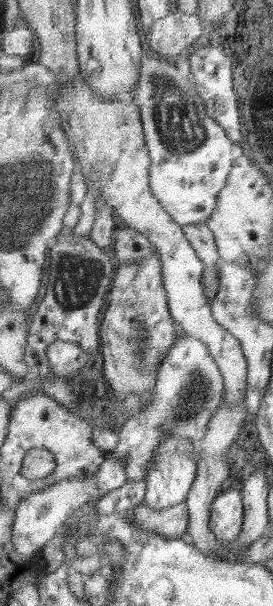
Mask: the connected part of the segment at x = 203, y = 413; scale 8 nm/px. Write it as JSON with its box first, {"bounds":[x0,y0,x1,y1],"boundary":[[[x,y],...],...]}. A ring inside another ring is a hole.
{"bounds":[106,333,225,481],"boundary":[[[183,333],[176,346],[158,366],[158,383],[150,406],[146,411],[128,419],[119,433],[120,439],[113,450],[106,452],[106,459],[119,459],[126,468],[129,481],[147,480],[147,462],[153,459],[166,434],[192,438],[199,444],[208,434],[209,423],[224,402],[225,377],[206,344]]]}

